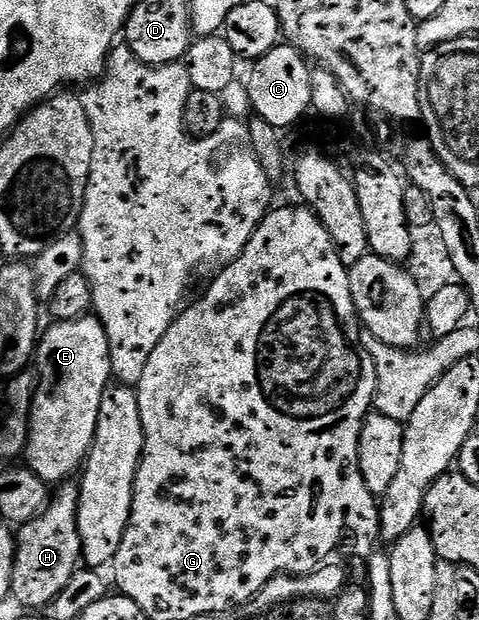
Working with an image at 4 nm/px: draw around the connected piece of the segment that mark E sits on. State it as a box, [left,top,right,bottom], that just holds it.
[23,316,113,484]

